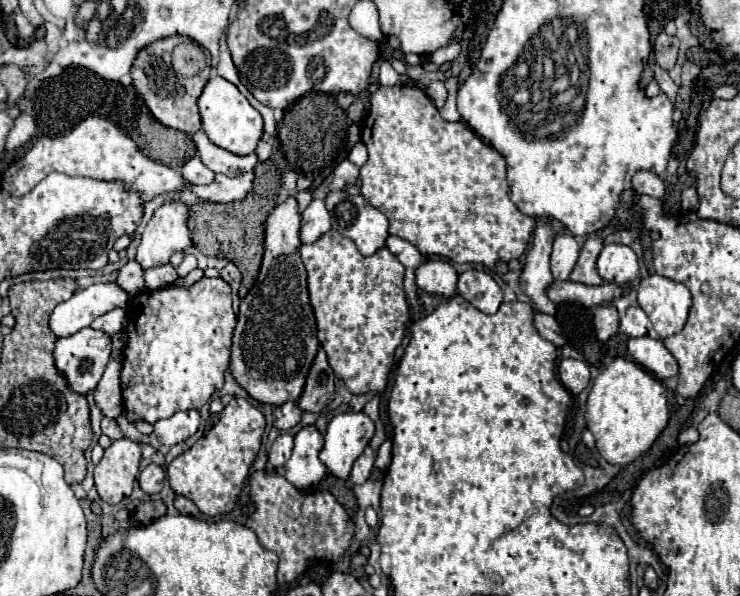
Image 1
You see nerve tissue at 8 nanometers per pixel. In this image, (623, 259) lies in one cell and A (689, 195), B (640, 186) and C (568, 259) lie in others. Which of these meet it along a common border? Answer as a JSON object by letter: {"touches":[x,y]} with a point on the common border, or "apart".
{"A":"apart","B":"apart","C":"apart"}

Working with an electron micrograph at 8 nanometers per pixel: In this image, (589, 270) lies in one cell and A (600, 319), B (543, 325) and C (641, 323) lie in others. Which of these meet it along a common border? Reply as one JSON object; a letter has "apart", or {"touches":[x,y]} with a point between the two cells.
{"A":"apart","B":"apart","C":"apart"}

